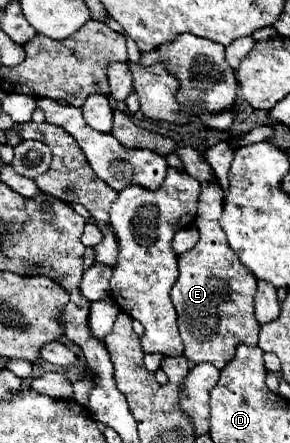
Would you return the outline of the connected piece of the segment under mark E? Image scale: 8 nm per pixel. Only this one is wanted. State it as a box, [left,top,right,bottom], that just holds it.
[170,177,258,369]

